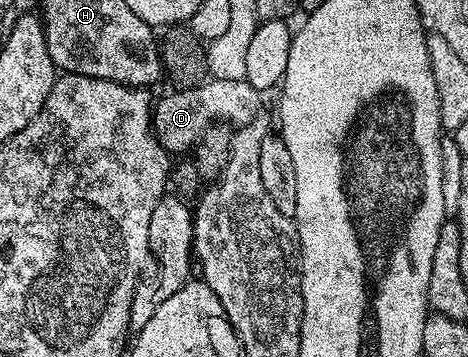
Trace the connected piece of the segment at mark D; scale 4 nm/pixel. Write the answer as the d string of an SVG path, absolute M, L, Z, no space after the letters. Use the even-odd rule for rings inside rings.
M206 80L201 86L183 92L171 92L161 102L155 103L152 111L152 129L164 149L173 155L183 150L191 151L206 128L218 122L227 122L239 128L262 114L261 91L244 80Z

